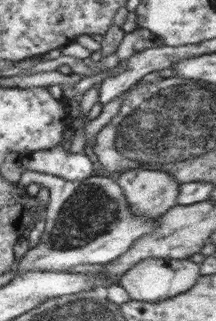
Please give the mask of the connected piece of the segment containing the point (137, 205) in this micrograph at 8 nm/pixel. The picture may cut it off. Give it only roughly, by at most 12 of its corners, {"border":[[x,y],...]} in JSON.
{"border":[[169,172],[116,177],[134,215],[157,218],[178,202]]}

